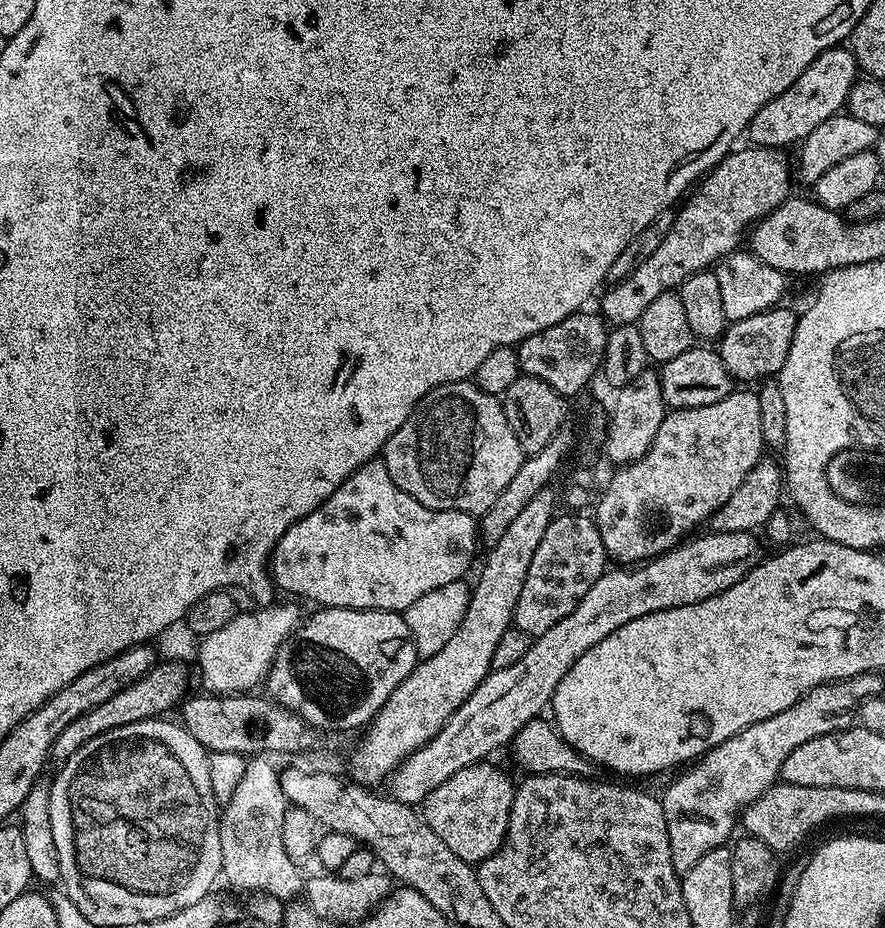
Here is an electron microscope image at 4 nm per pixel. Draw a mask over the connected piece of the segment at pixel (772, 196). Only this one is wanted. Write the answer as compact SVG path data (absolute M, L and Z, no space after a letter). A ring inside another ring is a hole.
M747 147L729 152L691 189L690 195L679 205L670 234L662 238L662 246L626 279L613 283L604 297L599 297L599 311L605 321L613 325L637 323L642 310L646 310L658 294L666 294L690 278L690 274L711 269L737 251L741 247L740 239L743 236L745 239L752 225L789 199L789 157L787 160L783 151L774 148Z

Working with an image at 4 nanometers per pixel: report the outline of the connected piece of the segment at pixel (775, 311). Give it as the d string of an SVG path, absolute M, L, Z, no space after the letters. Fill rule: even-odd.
M777 306L750 314L750 318L733 320L725 327L723 336L718 340L718 351L733 381L764 382L780 373L786 362L786 354L790 354L790 342L794 342L798 319L797 313L784 307Z

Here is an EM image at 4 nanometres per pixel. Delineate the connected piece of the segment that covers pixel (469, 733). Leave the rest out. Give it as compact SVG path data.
M709 531L707 535L685 539L670 551L637 563L635 566L612 566L605 570L574 606L574 610L570 611L570 614L566 614L561 621L555 622L554 626L545 633L537 635L532 641L530 650L526 650L526 654L520 661L514 662L514 666L506 666L489 672L487 678L476 687L474 694L470 694L470 698L466 698L466 702L458 706L458 710L448 719L446 726L442 726L442 730L438 730L434 738L430 738L421 748L414 750L414 754L406 757L404 763L399 764L392 771L390 796L398 802L411 806L423 805L430 790L434 790L434 786L442 786L442 782L446 782L450 774L471 764L487 761L491 757L488 755L498 751L503 744L504 747L511 745L512 739L522 730L522 726L537 719L543 713L540 711L543 708L545 711L551 705L554 690L558 690L558 682L566 678L570 666L574 666L574 662L578 662L578 658L582 658L582 654L586 654L590 646L598 646L602 638L614 634L618 626L626 626L626 622L634 622L634 618L642 618L651 612L661 612L678 606L690 606L694 602L702 602L714 594L724 592L730 586L734 586L734 582L746 576L762 559L759 535L750 532L714 531Z

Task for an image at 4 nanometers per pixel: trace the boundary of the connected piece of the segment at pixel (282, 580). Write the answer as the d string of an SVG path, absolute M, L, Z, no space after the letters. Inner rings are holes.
M377 458L366 462L358 470L354 470L354 474L350 474L350 478L346 478L346 482L342 482L342 486L338 486L338 490L334 490L334 494L330 494L330 498L326 498L326 502L322 502L322 506L318 506L313 512L306 514L306 518L294 522L294 526L290 526L290 530L286 530L286 534L282 534L282 538L274 546L270 557L270 575L279 591L281 588L282 591L289 592L292 596L313 600L316 606L320 608L353 608L354 610L366 608L369 612L398 612L403 614L408 607L412 606L418 598L422 598L428 591L438 590L439 587L446 586L447 583L464 580L468 576L466 575L468 572L467 562L452 560L452 555L455 552L474 551L476 540L478 544L477 517L458 510L434 510L422 506L422 502L418 502L410 494L406 494L406 490L402 490L396 485L394 478L390 478L390 470L386 470L383 459Z

